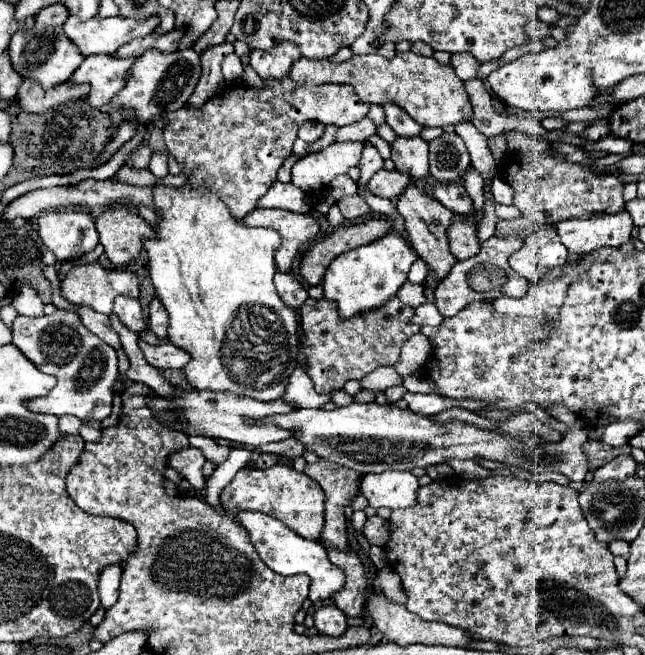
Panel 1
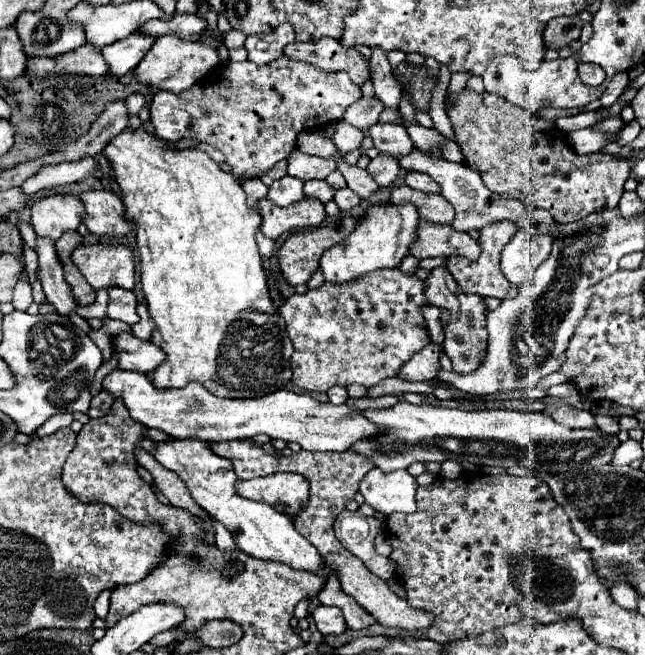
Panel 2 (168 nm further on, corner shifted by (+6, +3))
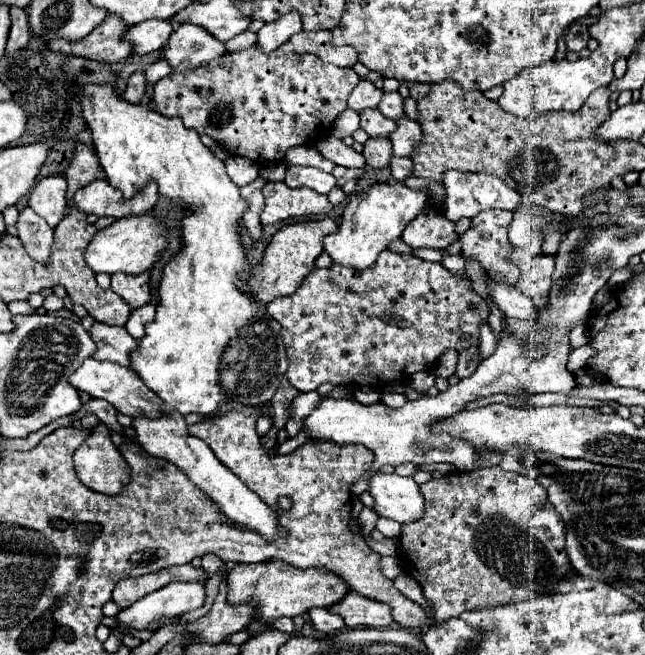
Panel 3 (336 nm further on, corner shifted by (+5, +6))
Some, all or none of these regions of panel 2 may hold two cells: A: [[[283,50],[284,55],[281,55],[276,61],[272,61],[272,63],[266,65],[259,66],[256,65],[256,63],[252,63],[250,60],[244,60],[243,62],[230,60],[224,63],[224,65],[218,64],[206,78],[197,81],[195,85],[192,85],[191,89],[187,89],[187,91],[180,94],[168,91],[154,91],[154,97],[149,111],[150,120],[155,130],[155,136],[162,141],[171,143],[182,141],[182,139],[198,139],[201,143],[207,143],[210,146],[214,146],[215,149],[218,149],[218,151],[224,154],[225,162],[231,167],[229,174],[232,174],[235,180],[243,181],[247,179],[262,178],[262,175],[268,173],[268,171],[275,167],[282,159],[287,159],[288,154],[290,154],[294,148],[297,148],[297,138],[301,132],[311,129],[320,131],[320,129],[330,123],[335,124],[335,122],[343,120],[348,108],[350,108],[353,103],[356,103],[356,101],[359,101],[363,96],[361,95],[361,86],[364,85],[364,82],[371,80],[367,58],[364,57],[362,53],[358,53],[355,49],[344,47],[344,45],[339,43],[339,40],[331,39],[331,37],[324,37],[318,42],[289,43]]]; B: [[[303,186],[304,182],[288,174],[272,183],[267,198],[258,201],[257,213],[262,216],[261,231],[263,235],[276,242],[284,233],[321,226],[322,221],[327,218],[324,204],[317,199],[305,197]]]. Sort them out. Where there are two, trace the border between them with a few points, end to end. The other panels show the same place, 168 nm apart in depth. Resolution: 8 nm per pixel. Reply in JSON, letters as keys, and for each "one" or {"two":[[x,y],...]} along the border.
{"A":{"two":[[284,55],[308,62],[320,69],[343,70],[360,86]]},"B":{"two":[[304,195],[300,200],[288,206],[280,206],[266,198]]}}

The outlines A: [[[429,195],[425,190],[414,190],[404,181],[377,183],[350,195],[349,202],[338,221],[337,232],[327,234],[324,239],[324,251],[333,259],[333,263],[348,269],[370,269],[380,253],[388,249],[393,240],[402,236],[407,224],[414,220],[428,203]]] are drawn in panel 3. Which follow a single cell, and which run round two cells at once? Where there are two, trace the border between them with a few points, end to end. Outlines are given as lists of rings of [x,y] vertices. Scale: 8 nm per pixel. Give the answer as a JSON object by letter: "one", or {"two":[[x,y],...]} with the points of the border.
{"A":"one"}

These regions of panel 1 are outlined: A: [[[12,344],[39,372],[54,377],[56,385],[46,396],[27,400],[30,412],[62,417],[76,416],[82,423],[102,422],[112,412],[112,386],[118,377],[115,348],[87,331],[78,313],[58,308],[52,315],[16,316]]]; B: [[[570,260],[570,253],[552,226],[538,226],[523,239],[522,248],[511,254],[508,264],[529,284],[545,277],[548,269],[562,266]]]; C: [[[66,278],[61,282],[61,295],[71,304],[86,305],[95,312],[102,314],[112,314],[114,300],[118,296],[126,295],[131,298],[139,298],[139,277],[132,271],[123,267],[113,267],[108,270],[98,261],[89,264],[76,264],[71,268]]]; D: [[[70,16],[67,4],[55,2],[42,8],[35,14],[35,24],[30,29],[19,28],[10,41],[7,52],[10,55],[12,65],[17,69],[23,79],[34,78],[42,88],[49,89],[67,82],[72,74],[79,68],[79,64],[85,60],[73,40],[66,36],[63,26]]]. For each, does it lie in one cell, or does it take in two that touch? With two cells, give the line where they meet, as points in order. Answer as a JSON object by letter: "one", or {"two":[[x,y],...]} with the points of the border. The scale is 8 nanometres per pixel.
{"A":"one","B":"one","C":"one","D":"one"}

